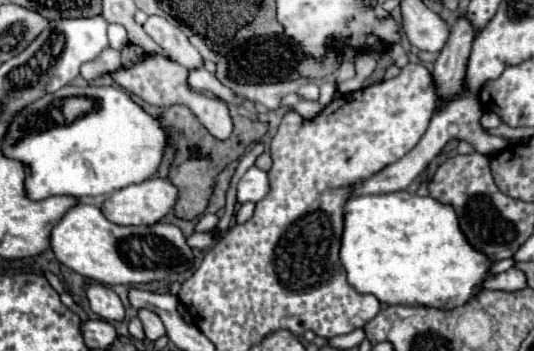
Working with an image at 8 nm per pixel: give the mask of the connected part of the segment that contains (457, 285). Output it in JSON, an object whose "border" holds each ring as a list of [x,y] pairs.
{"border":[[[398,190],[398,192],[390,192],[390,194],[370,194],[370,196],[354,196],[344,204],[344,232],[342,232],[342,240],[340,240],[340,262],[346,270],[346,278],[348,284],[360,292],[360,294],[374,294],[382,304],[408,304],[408,306],[436,306],[436,308],[456,308],[462,306],[464,302],[468,302],[474,294],[476,294],[476,286],[488,278],[488,268],[490,268],[490,260],[480,254],[478,250],[474,250],[468,240],[464,238],[464,234],[460,232],[458,226],[458,218],[452,206],[436,202],[432,196],[418,196],[418,194],[410,194],[406,190]]]}

